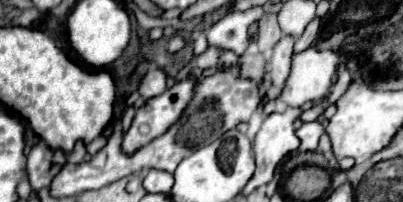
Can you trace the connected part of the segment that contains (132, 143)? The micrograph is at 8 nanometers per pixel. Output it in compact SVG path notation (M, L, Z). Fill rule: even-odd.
M190 77L186 81L176 83L162 95L148 99L136 111L130 129L124 133L122 151L124 153L138 151L152 139L160 137L172 123L176 123L192 97L192 87L194 87L194 79Z

